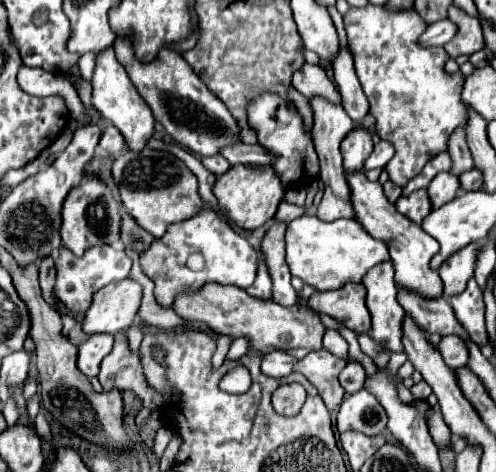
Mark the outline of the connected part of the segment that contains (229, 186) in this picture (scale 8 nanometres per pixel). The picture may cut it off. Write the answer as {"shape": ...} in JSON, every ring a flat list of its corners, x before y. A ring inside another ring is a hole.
{"shape":[[235,164,231,166,221,178,217,178,213,186,213,194,219,200,219,208,227,214,227,218,241,230,255,230,265,226,277,212,279,204,283,202,285,188,271,170,271,166,245,166,245,164]]}

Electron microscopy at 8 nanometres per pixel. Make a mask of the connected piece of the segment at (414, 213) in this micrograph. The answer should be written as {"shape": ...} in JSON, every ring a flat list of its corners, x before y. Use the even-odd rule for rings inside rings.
{"shape":[[423,188,423,190,417,190,417,192,413,192,413,194,409,194,409,196,405,196,405,198,399,198,397,202,395,202,395,206,397,206,397,210,403,214,403,216,407,216,411,222,415,222,415,224,421,224,423,222,423,218,431,212,431,200,429,200,429,194,427,194,427,190]]}

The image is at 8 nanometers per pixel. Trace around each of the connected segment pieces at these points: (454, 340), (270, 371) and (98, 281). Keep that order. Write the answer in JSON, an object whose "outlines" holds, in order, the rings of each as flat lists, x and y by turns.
{"outlines":[[[443,336,443,340,439,342,439,352,441,352,447,366,451,366,451,368,467,366,469,348,467,348,467,342,463,338]],[[273,350,269,354,265,354,263,362,261,362,261,370,265,376,273,376,273,378,283,378,289,376,293,372,293,366,297,364,295,356,283,354,281,350]],[[97,244,85,250,83,256,71,254,65,246,59,246,57,258,55,258,55,270,57,270,57,282,53,288,53,296,71,312,71,314,85,314,91,306,93,294,101,288,105,288,111,282,119,282,129,276,131,270,131,258,125,254,125,250,117,250,111,244]]]}

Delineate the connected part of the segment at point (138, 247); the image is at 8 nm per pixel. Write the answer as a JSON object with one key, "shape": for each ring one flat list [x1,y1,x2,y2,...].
{"shape":[[123,206,119,208,121,214,121,246,125,250,133,250,137,254,143,254,143,250,147,250,157,238,153,234,149,234,147,230,141,230,141,226,135,222,133,216,129,216]]}

